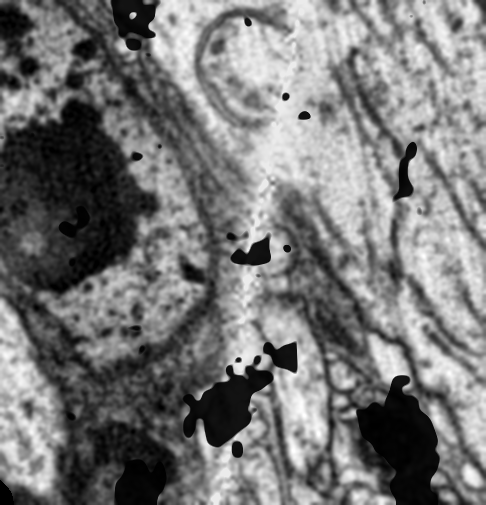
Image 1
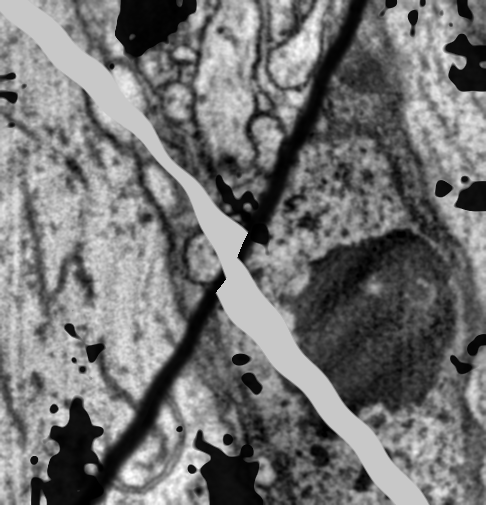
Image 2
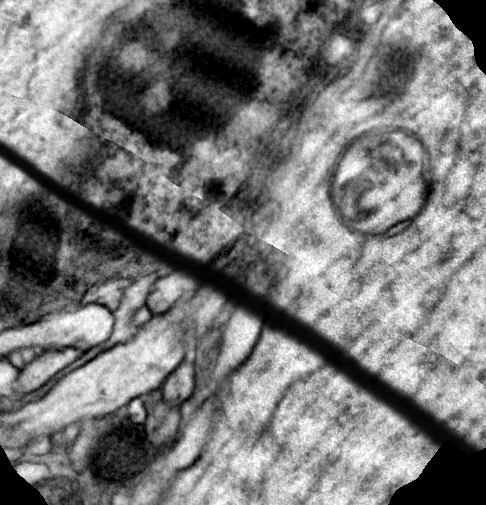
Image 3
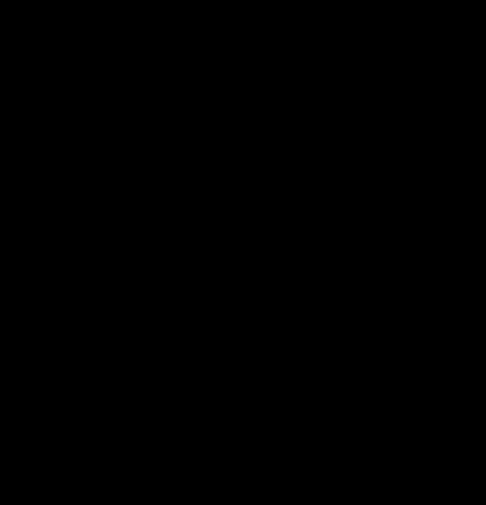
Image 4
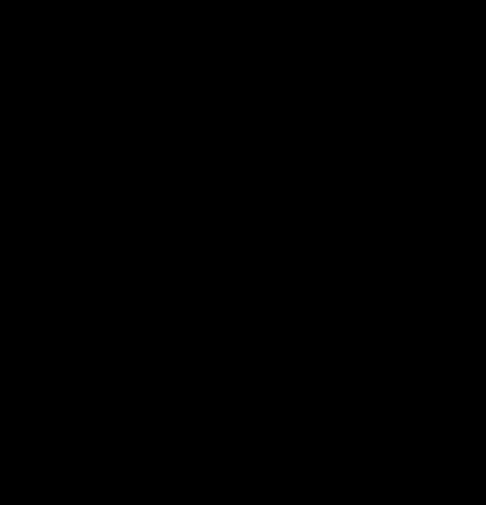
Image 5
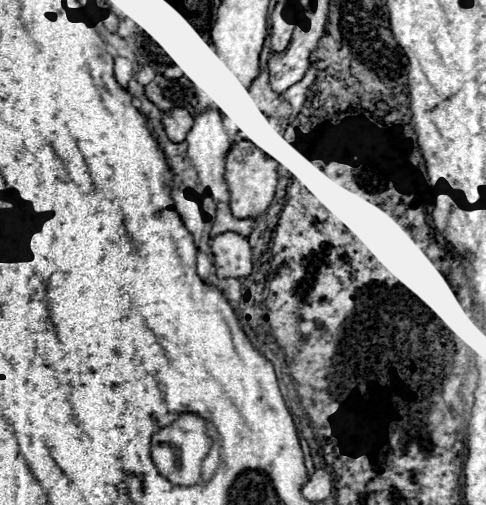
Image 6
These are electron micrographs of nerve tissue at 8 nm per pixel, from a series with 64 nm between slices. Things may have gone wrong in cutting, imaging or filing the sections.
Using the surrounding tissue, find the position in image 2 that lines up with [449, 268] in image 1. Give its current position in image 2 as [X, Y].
[29, 191]

